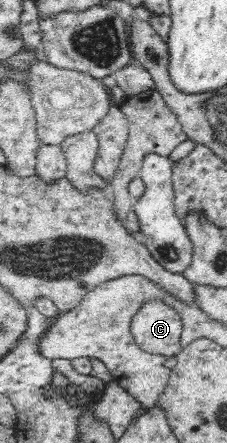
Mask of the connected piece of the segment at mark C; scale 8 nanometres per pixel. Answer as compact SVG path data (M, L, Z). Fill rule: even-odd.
M147 300L130 323L135 343L145 352L176 357L181 346L181 316L163 300Z

